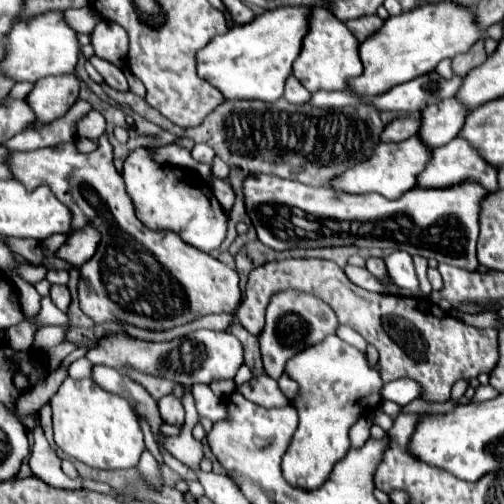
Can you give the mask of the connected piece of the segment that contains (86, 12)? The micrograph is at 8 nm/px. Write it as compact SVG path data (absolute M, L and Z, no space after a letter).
M80 8L80 10L66 10L64 12L64 20L68 22L68 26L72 26L76 32L84 32L90 34L90 30L94 30L96 22L100 22L100 14L96 14L92 8Z

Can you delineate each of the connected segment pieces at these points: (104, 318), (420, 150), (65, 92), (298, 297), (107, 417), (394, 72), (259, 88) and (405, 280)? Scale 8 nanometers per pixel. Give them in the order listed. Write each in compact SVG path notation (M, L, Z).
M108 134L100 136L100 144L94 152L82 154L76 150L74 142L58 144L52 148L42 148L34 152L10 154L8 166L16 180L20 180L28 190L34 190L42 184L50 186L60 202L64 202L72 212L72 228L82 230L92 226L100 232L100 244L96 254L80 268L80 282L78 282L78 300L82 312L94 322L116 322L122 326L138 326L146 330L170 330L174 326L182 326L188 322L190 316L206 316L206 314L222 314L232 312L240 304L240 286L238 274L222 264L220 260L212 258L210 254L192 248L190 244L182 242L174 230L150 230L142 224L136 216L136 206L132 198L126 194L126 186L122 176L116 172L112 164L112 144Z
M412 136L404 142L390 142L390 144L378 144L372 152L372 156L360 164L354 164L348 168L344 174L334 176L330 180L330 186L338 192L348 192L348 194L382 194L384 198L398 198L406 190L412 190L416 186L416 176L418 172L424 170L426 162L430 158L430 148L422 144L420 138Z
M66 74L66 78L38 80L32 92L26 96L28 106L36 114L36 122L30 128L42 128L62 118L78 98L78 90L80 86L74 74Z
M298 290L278 292L266 310L266 326L264 326L262 334L258 336L266 374L270 378L278 380L284 374L284 364L288 362L288 358L298 354L302 348L318 344L326 336L336 334L336 328L338 328L338 318L336 318L334 310L330 310L330 306L326 306L326 302L322 302L310 294L302 294Z
M66 378L50 400L54 440L60 450L94 468L132 468L144 450L144 434L136 410L124 400L102 390L92 378Z
M452 2L422 4L398 16L390 16L378 32L360 42L360 60L364 64L364 72L348 80L348 90L360 98L372 100L388 92L392 86L428 74L438 66L440 60L454 58L456 54L470 50L470 46L482 34L484 32L476 26L472 12L468 8L452 6Z
M282 6L266 10L250 24L232 26L226 34L212 38L198 50L198 76L218 88L228 100L258 98L262 102L276 102L284 92L284 82L292 72L292 62L302 46L308 12L310 8L304 6Z
M392 252L384 260L386 260L386 268L388 268L388 274L390 274L390 280L398 282L400 288L406 288L414 296L418 296L420 294L418 292L420 286L418 286L418 278L416 278L412 256L406 254L406 252Z

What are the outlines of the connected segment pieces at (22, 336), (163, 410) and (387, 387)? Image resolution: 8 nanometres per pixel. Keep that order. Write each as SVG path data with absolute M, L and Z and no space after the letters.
M24 318L22 324L12 326L10 330L6 330L6 342L14 352L28 352L32 348L32 340L34 340L34 332L36 328L30 324L28 318Z
M172 394L162 396L158 400L158 410L160 410L162 422L172 424L172 426L182 426L184 424L184 408L182 408L180 398L176 398Z
M410 378L392 380L392 382L384 384L382 390L380 390L382 398L392 400L392 402L396 402L396 404L400 404L400 406L406 406L408 402L420 398L422 392L424 392L422 386L420 386L416 380L410 380Z

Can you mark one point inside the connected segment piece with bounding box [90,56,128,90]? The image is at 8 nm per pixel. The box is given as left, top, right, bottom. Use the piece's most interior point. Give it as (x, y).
(112, 74)

